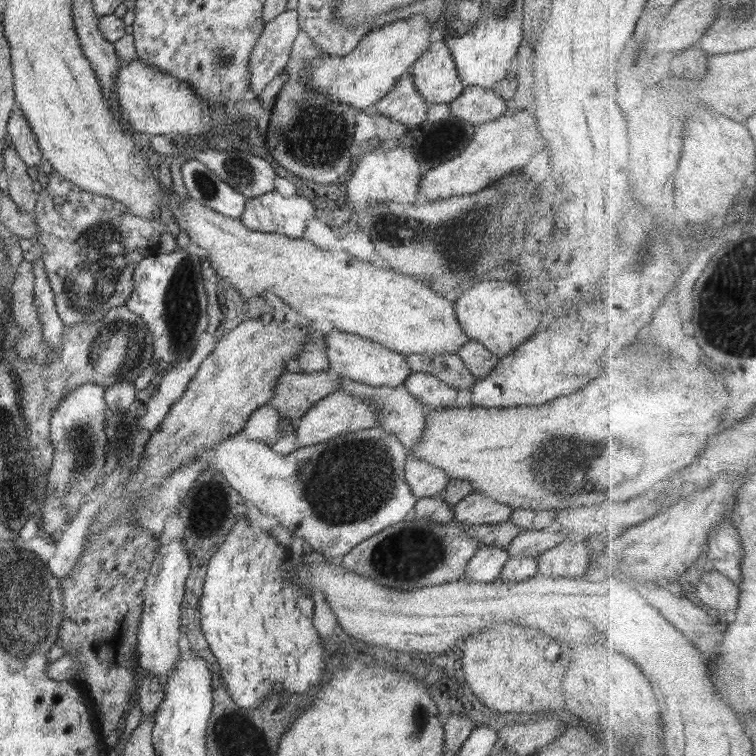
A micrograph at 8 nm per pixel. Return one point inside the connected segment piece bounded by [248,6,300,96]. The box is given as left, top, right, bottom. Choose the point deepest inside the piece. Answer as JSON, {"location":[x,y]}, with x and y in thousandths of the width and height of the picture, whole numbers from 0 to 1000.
{"location":[354,78]}

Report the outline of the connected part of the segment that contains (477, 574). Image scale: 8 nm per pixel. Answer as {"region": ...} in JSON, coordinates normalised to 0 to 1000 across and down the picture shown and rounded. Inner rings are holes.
{"region":[[[638,722],[620,742],[614,767],[620,770],[651,771],[660,767],[667,746],[675,739],[668,725]]]}

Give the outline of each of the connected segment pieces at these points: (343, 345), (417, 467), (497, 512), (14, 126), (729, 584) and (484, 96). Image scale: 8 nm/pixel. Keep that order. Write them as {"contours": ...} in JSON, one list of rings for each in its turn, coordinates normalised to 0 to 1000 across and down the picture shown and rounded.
{"contours":[[[[442,437],[433,443],[431,466],[435,487],[442,493],[447,493],[451,500],[460,500],[487,511],[524,513],[533,511],[537,500],[545,493],[533,468],[521,466],[521,463],[500,456],[484,447],[470,444],[470,442]]],[[[538,602],[536,608],[534,634],[552,660],[583,656],[598,632],[587,620],[566,615],[566,612]]],[[[628,648],[602,667],[599,676],[601,687],[615,694],[656,694],[672,689],[679,672]]],[[[21,143],[15,148],[9,165],[9,177],[16,184],[15,193],[21,197],[21,201],[37,222],[46,221],[53,216],[57,209],[56,200],[53,200],[45,175],[40,171],[40,164],[26,143]]],[[[942,754],[940,759],[934,758],[929,762],[927,771],[923,774],[923,786],[926,786],[926,791],[934,799],[939,799],[942,804],[948,806],[952,810],[963,810],[976,808],[979,804],[980,796],[980,778],[976,776],[962,761],[956,758],[948,757],[947,754]]],[[[616,115],[611,126],[595,135],[595,148],[599,156],[639,165],[642,161],[656,160],[669,148],[669,136],[661,124],[652,118]]]]}

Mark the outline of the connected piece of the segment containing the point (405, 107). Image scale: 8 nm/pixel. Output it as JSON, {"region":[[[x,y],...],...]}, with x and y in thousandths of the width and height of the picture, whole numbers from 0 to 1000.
{"region":[[[536,97],[524,112],[521,112],[521,118],[512,127],[508,127],[495,143],[497,143],[500,151],[505,151],[520,160],[528,161],[532,169],[537,167],[545,168],[565,157],[563,146],[566,146],[567,138],[561,132],[553,123],[550,112],[548,112],[546,98]]]}

